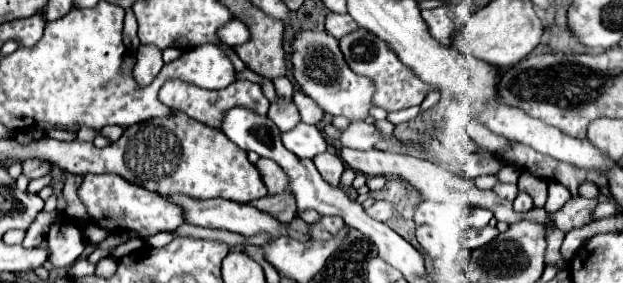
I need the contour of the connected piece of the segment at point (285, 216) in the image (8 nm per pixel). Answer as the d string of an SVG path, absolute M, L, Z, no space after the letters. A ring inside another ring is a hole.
M292 194L264 196L262 200L254 200L254 206L262 212L270 212L282 222L292 222L296 216L296 198Z

